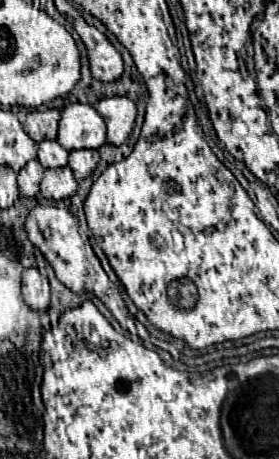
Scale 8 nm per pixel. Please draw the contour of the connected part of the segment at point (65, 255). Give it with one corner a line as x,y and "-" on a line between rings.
36,205
28,213
24,229
26,229
28,239
32,241
32,245
36,245
42,251
42,255
46,257
46,261
54,267
54,273
56,273
58,281
62,281
74,293
92,291
112,311
114,317
120,315
120,313
128,313
118,287
108,279
108,275
102,269
98,257
82,241
80,231
78,231
78,221
66,209
60,209
60,207
54,207
54,205
48,205
48,207

